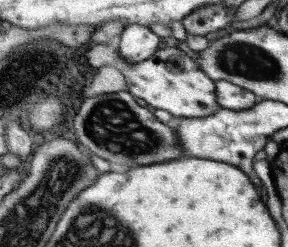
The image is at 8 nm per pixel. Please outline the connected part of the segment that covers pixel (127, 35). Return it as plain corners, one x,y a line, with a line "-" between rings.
128,26
121,34
119,56
126,62
142,62
156,50
160,38
146,26

